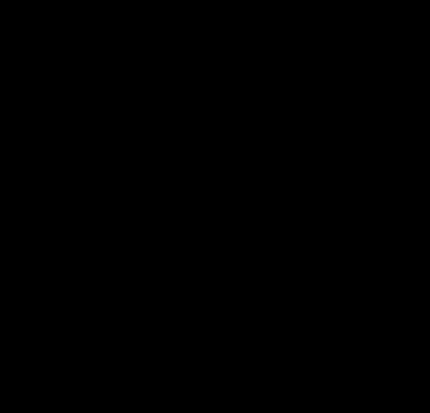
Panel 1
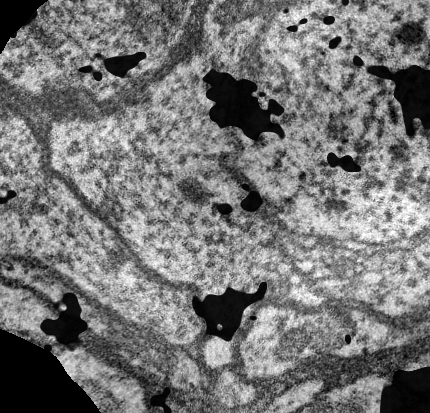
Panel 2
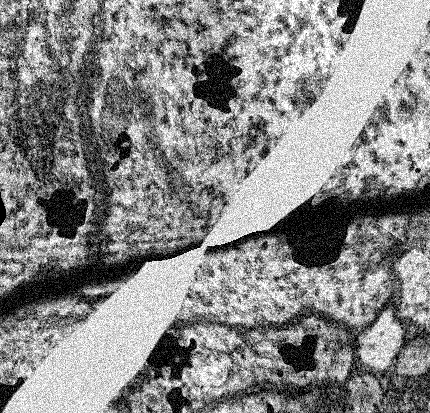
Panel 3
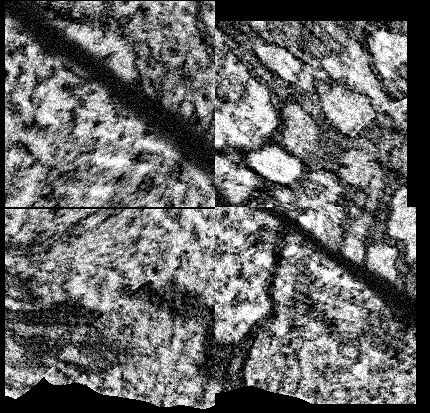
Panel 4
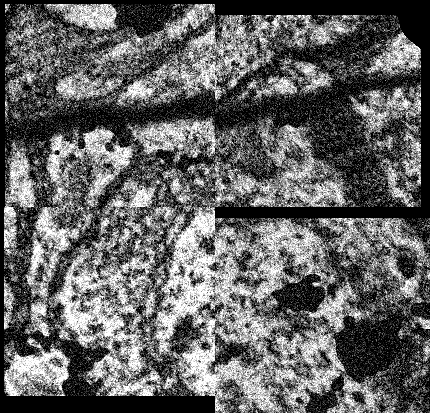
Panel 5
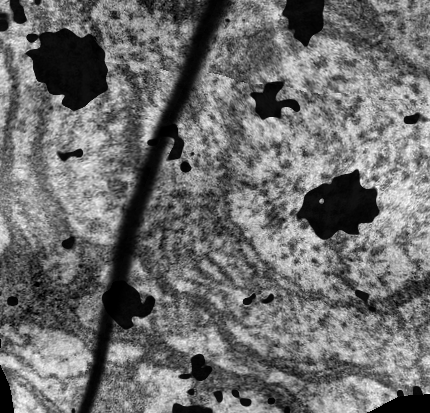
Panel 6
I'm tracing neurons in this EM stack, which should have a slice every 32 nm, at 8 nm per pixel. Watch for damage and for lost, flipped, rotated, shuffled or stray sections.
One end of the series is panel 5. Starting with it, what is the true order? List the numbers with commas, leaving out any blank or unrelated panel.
5, 6, 2, 4, 3

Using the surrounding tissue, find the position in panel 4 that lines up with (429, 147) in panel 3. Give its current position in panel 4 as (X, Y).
(100, 30)

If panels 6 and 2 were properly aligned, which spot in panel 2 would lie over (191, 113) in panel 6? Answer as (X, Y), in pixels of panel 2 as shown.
(207, 192)

